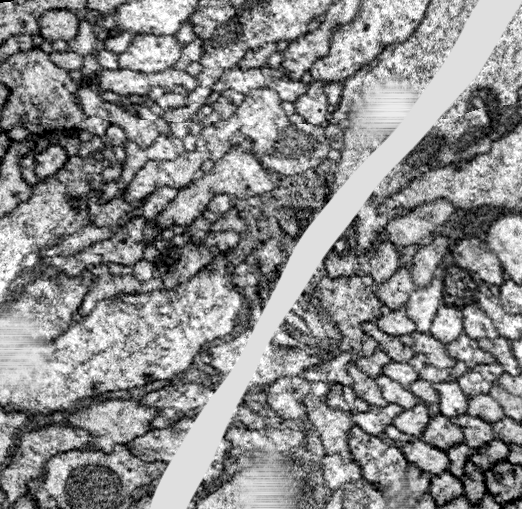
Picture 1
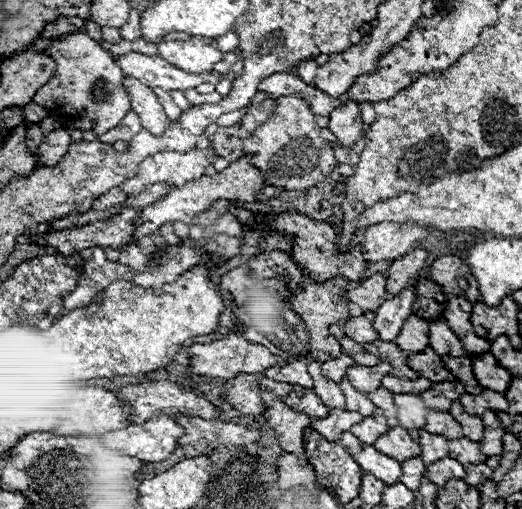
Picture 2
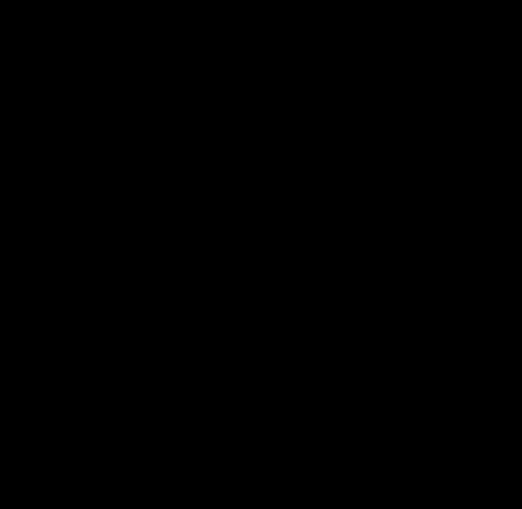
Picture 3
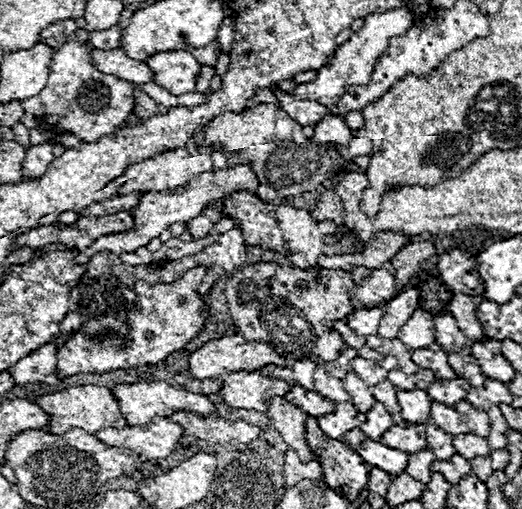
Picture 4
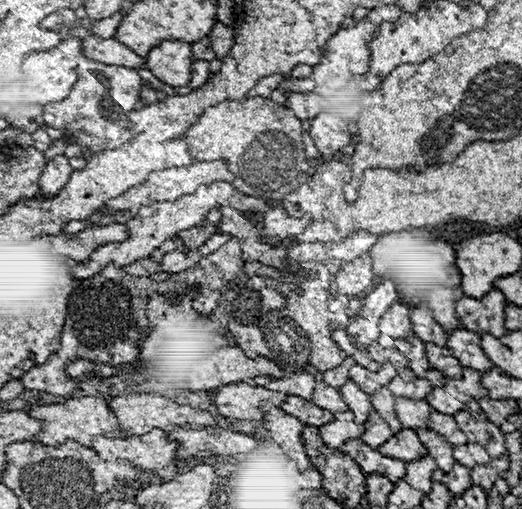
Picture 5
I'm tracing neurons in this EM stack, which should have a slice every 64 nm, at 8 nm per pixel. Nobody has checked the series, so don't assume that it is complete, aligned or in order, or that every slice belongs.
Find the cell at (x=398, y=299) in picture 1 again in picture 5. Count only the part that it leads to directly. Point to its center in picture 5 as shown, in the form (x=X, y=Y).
(x=352, y=277)

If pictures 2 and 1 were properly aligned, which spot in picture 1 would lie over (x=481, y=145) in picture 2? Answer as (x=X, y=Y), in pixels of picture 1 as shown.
(x=487, y=125)

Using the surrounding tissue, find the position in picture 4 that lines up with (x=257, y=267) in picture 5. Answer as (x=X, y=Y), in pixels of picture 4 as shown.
(x=255, y=256)

